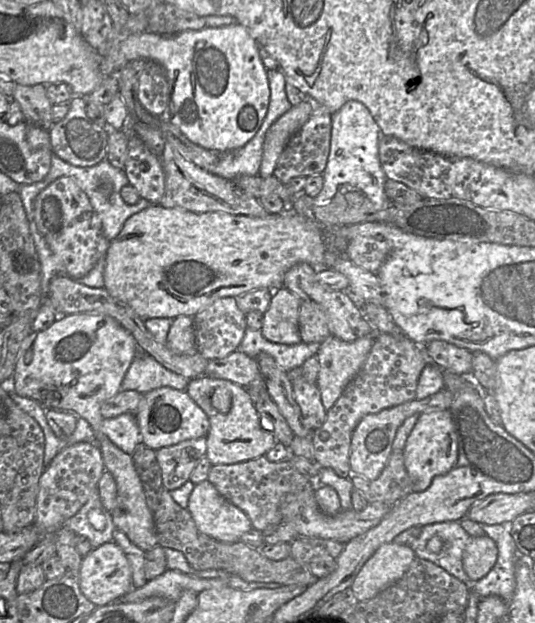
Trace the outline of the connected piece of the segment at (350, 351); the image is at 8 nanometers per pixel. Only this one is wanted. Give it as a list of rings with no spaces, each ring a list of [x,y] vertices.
[[[333,335],[324,340],[317,352],[319,372],[317,385],[328,411],[345,387],[357,375],[374,344],[373,335],[345,342]]]

